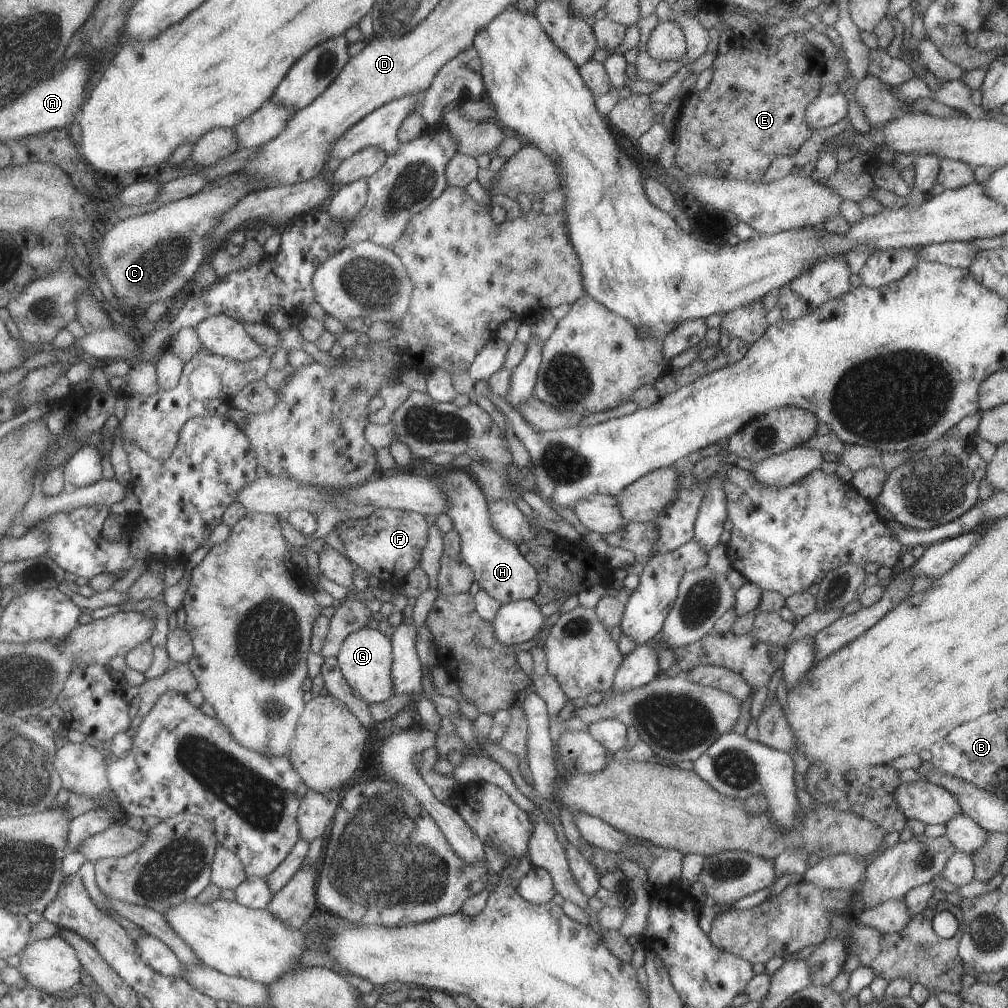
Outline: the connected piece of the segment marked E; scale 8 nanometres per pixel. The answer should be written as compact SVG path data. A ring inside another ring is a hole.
M763 31L755 32L755 40L748 40L755 48L749 42L743 42L743 46L733 43L725 54L717 54L710 66L712 77L707 88L693 91L685 102L681 102L673 132L677 135L674 161L686 176L709 174L715 178L759 182L777 156L793 156L813 134L803 116L808 104L822 94L819 84L825 61L823 55L801 33L791 32L779 39L763 38L761 42L759 36L763 36ZM709 130L721 132L719 148L705 140L705 132Z

